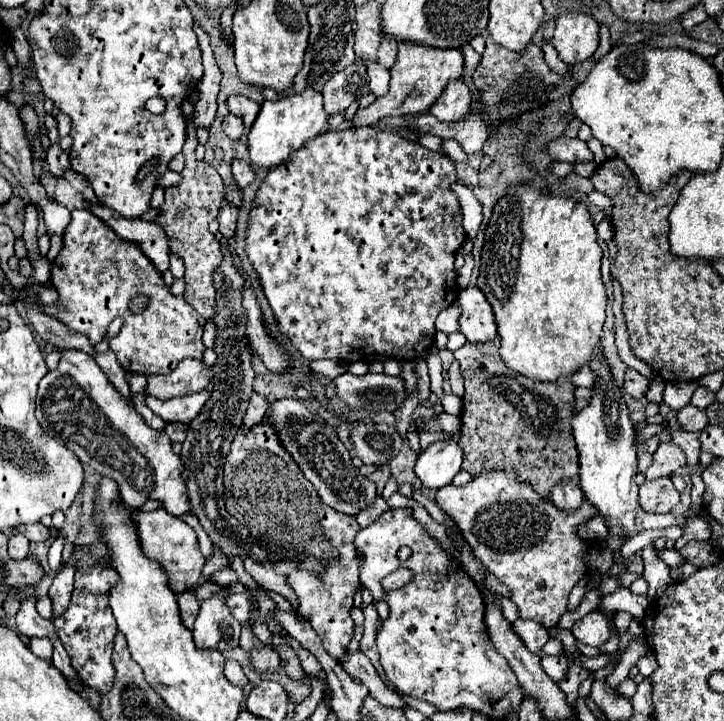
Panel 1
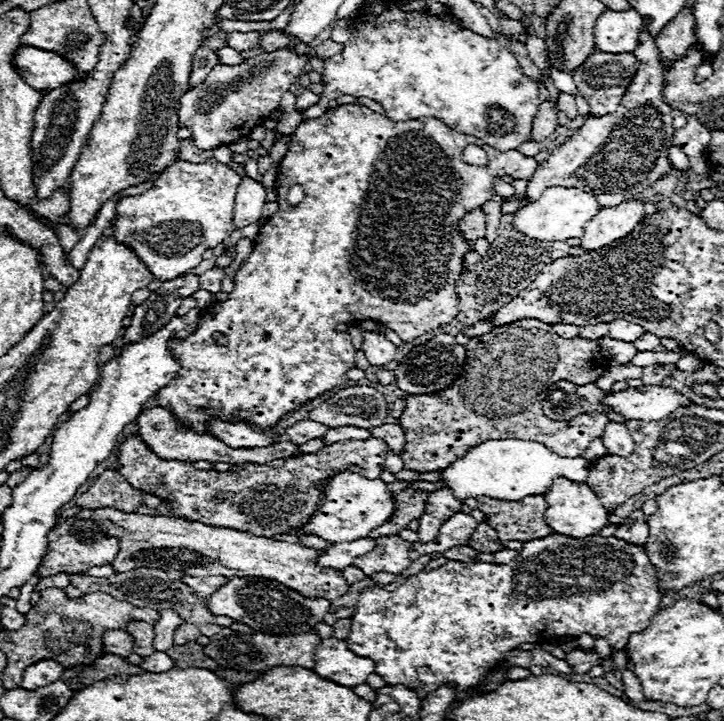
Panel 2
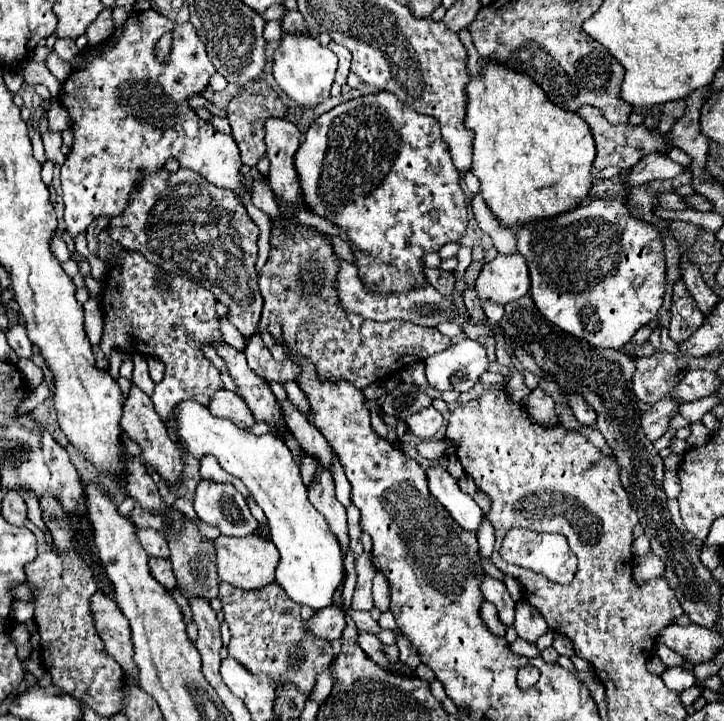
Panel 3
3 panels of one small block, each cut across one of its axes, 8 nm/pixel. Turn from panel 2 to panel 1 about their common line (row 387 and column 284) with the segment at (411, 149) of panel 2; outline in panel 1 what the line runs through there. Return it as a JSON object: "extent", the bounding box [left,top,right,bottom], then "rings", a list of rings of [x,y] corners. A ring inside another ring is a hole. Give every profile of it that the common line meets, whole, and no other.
{"extent":[246,126,466,364],"rings":[[[356,126],[344,130],[326,130],[314,138],[296,160],[288,166],[276,166],[264,178],[262,186],[256,192],[254,204],[250,208],[250,220],[246,228],[246,256],[260,278],[260,286],[268,298],[268,304],[274,312],[278,330],[288,342],[306,358],[306,360],[338,360],[342,364],[352,364],[356,360],[374,362],[382,358],[392,358],[398,362],[410,362],[422,358],[434,344],[434,320],[440,310],[448,308],[458,298],[458,284],[454,272],[454,254],[466,240],[462,228],[462,208],[456,194],[450,190],[450,184],[456,182],[456,172],[452,160],[444,154],[432,152],[416,142],[410,142],[396,132],[380,130],[376,126]]]}

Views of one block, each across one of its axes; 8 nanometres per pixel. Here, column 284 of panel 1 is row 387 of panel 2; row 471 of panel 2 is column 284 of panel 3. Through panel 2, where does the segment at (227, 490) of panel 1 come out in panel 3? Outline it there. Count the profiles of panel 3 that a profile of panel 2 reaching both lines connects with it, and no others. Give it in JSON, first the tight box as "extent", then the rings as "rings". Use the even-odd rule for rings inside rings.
{"extent":[212,342,290,434],"rings":[[[214,342],[212,346],[216,348],[218,356],[226,362],[228,374],[234,378],[234,384],[236,384],[236,394],[248,404],[248,408],[254,414],[254,420],[266,422],[270,428],[274,428],[280,434],[290,432],[286,426],[286,418],[280,408],[280,402],[272,394],[270,384],[264,382],[264,378],[260,378],[256,372],[248,368],[244,352],[236,350],[226,342],[222,344]]]}

